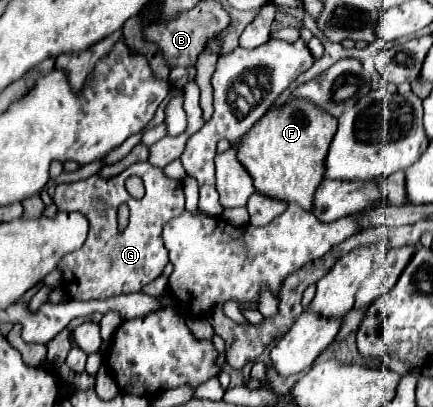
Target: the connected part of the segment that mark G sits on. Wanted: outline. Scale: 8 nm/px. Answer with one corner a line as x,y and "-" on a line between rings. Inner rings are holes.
136,162
110,180
90,176
70,184
58,184
54,202
58,210
78,210
90,220
86,244
76,252
66,254
58,264
64,272
64,286
74,300
108,300
112,296
140,292
144,284
158,278
162,268
168,264
168,252
160,236
162,226
184,212
182,182
166,178
162,170
150,162
-
132,174
140,176
146,188
146,194
140,200
134,200
124,188
126,178
-
120,204
128,204
130,208
130,224
124,232
118,232

